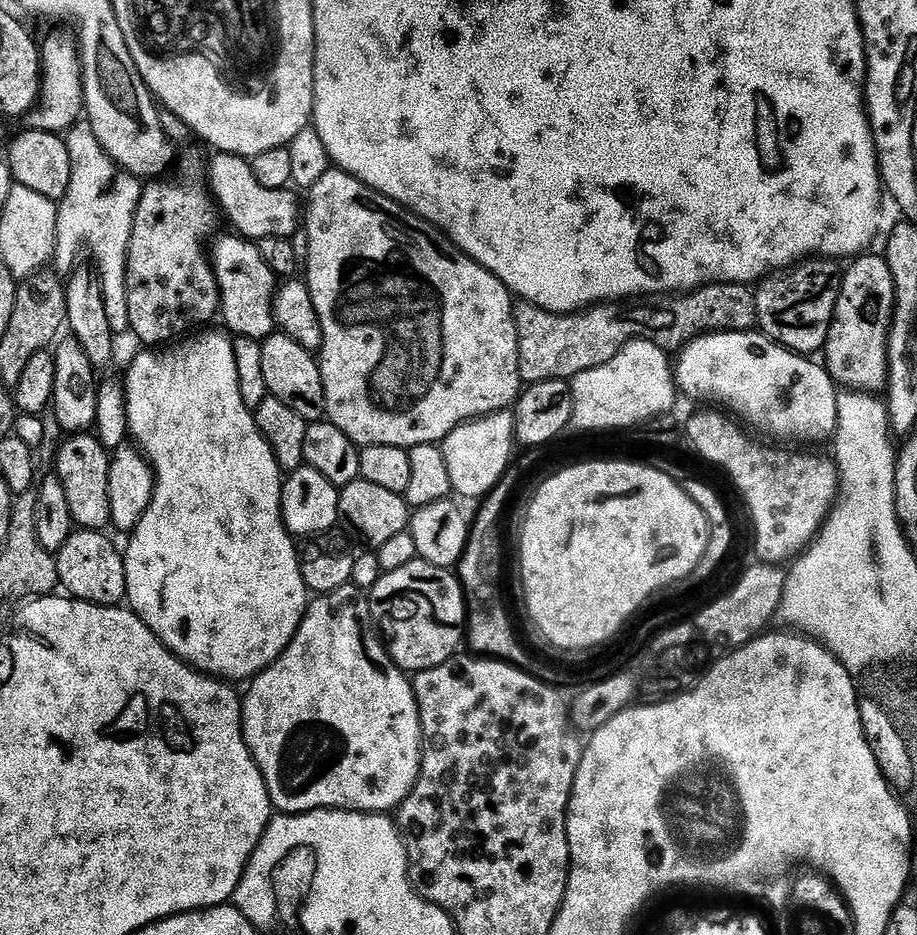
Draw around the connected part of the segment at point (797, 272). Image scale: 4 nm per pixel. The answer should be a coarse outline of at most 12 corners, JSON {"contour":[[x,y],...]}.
{"contour":[[812,258],[755,289],[759,331],[816,354],[842,268]]}

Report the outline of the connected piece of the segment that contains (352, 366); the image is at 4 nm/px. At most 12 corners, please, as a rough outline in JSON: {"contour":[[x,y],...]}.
{"contour":[[330,170],[307,193],[327,419],[440,444],[517,403],[514,297]]}

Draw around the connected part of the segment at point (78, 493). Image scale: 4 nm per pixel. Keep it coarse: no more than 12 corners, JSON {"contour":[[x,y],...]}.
{"contour":[[92,434],[59,445],[54,474],[73,525],[110,524],[109,449]]}

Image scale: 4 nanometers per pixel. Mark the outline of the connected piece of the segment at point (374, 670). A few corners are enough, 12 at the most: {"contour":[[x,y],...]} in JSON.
{"contour":[[355,583],[247,685],[284,814],[388,814],[420,777],[414,684]]}

